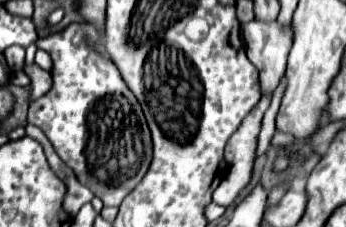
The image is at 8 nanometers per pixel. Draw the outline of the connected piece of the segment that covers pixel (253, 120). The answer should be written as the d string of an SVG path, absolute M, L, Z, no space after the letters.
M261 98L253 112L245 116L241 122L241 128L233 132L229 138L229 144L225 146L225 160L227 160L227 174L213 192L215 204L231 204L241 188L247 186L255 162L255 150L257 150L257 136L261 130L261 118L269 106L269 98Z

